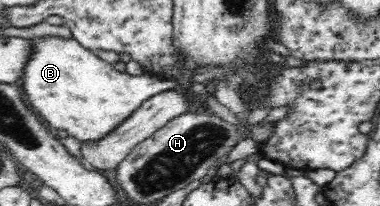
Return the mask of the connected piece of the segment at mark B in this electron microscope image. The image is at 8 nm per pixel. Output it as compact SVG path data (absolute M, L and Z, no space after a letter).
M56 36L37 37L31 41L31 54L23 69L21 91L26 102L32 105L52 127L63 129L68 135L82 142L93 142L107 136L120 123L136 111L149 97L158 93L177 89L176 80L159 78L152 73L129 74L114 69L112 64L98 57L94 51L86 49L79 41Z

